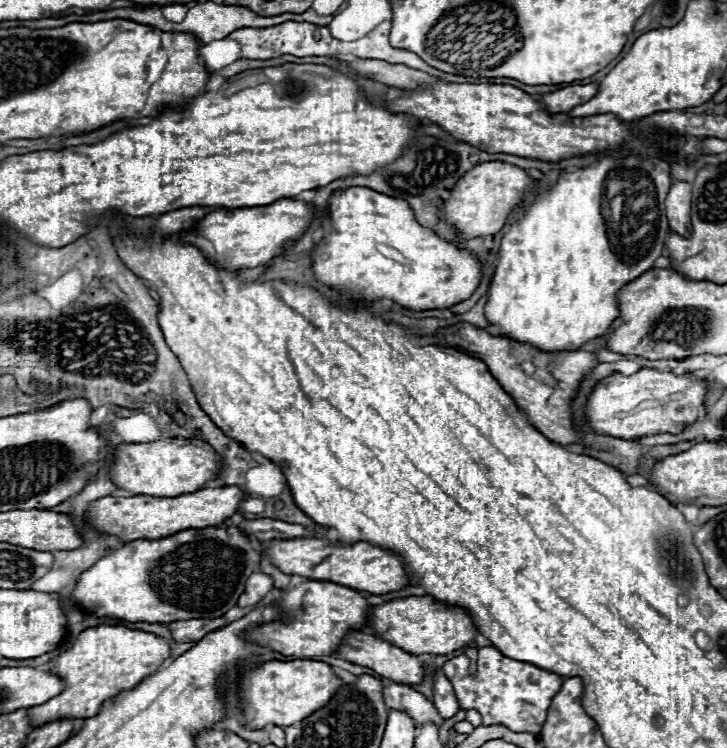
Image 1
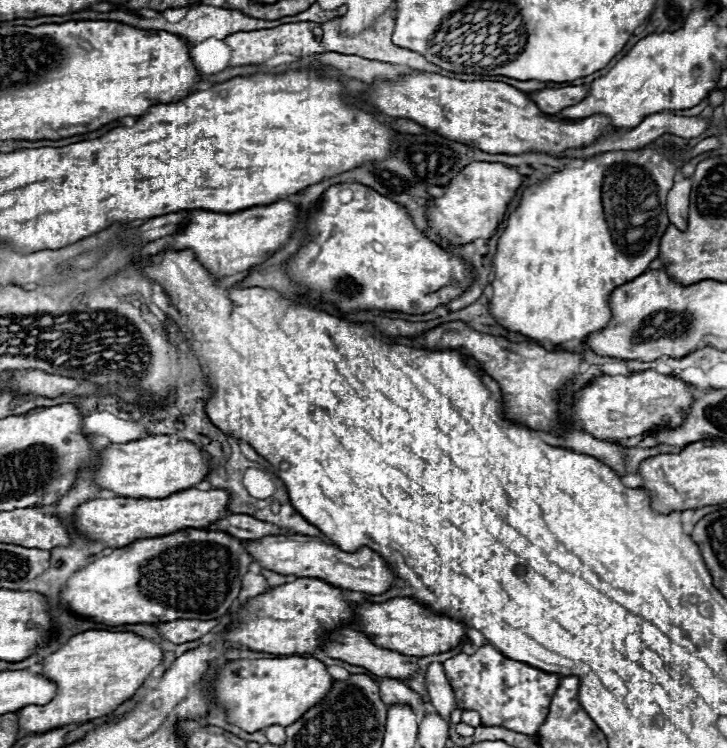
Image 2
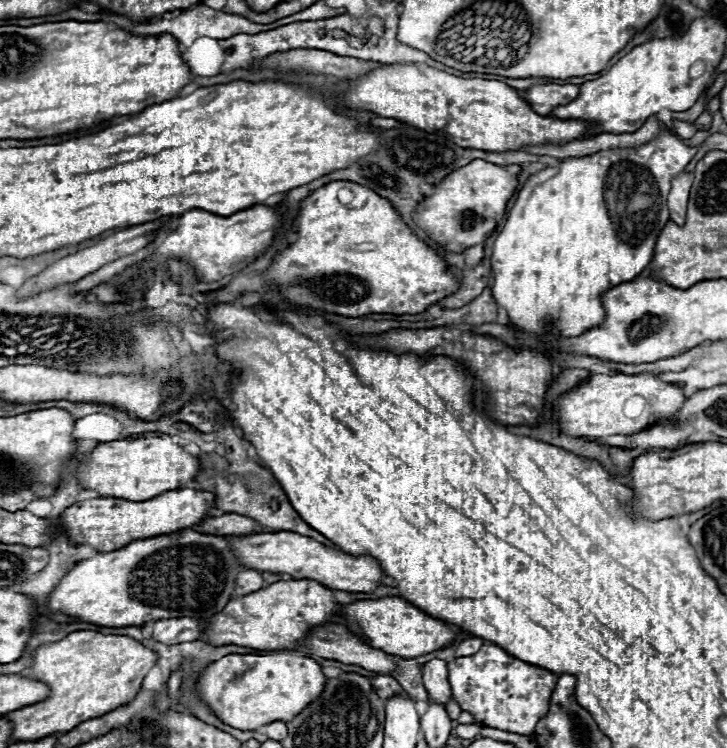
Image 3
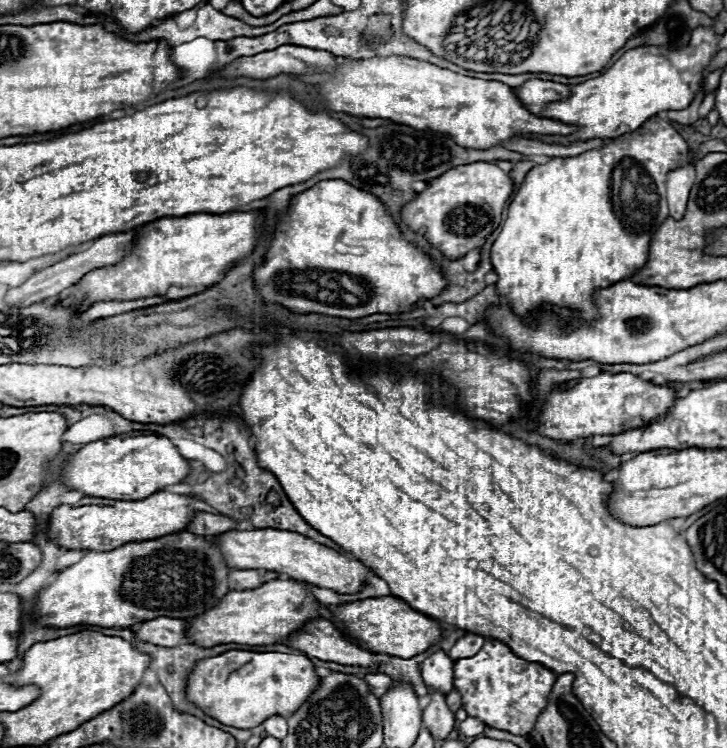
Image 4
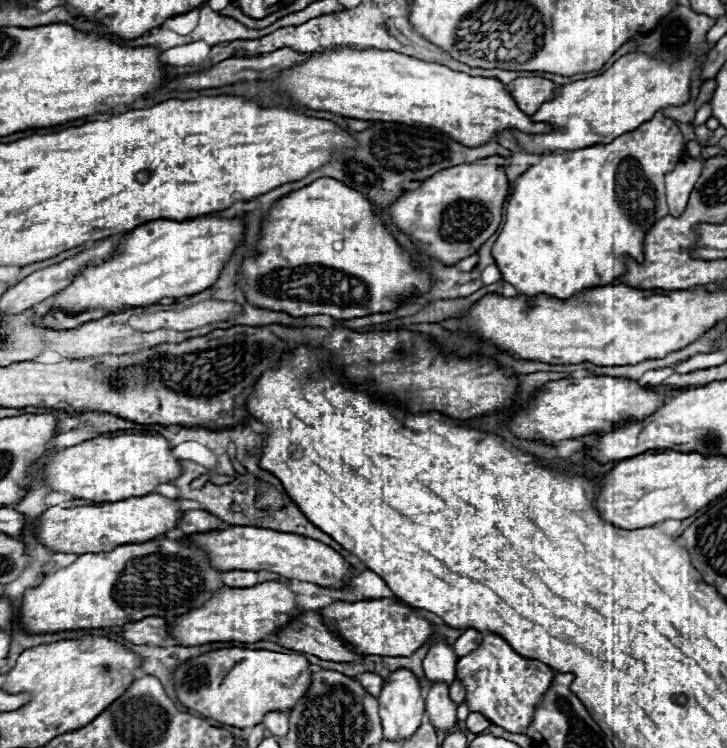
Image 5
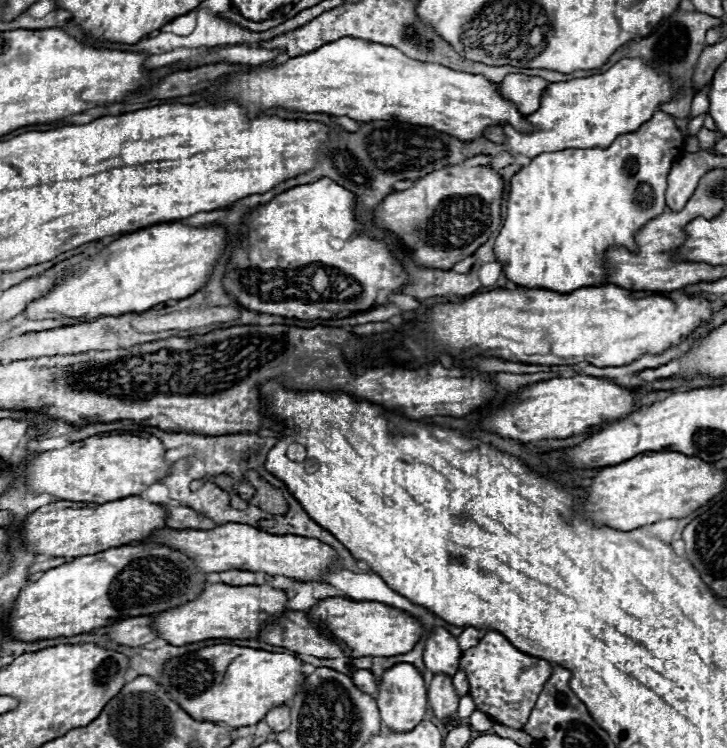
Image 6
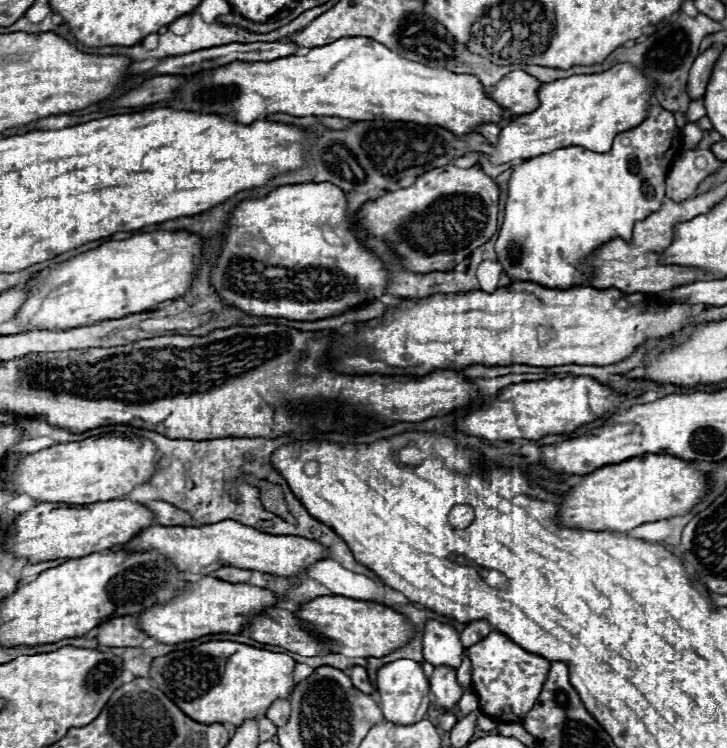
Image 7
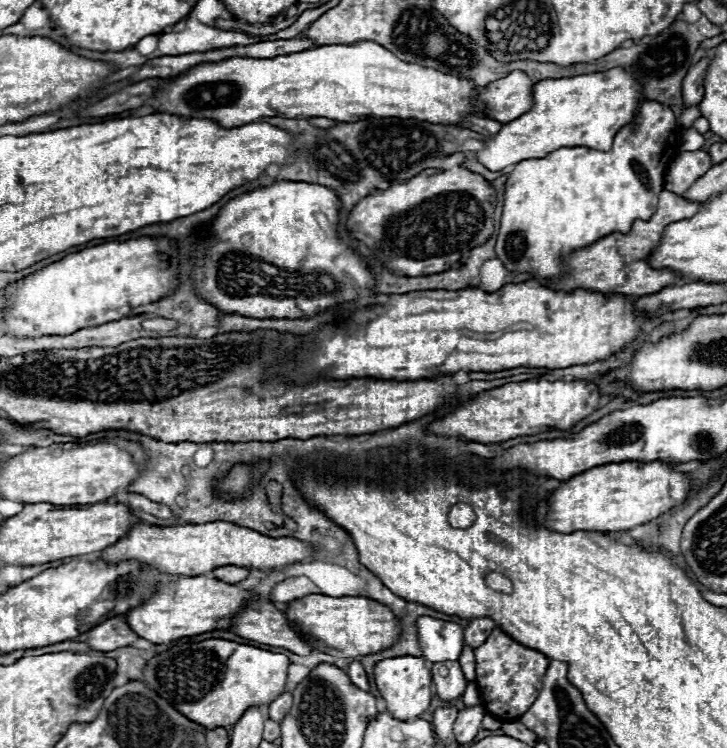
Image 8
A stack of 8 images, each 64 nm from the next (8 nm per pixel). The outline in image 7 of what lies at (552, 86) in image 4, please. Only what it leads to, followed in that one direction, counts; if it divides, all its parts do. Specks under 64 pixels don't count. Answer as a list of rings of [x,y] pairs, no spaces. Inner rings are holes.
[[[514,70],[506,74],[496,86],[488,88],[488,98],[492,98],[498,106],[502,106],[508,112],[508,120],[514,116],[528,114],[538,108],[538,88],[542,82],[538,82],[534,76]]]

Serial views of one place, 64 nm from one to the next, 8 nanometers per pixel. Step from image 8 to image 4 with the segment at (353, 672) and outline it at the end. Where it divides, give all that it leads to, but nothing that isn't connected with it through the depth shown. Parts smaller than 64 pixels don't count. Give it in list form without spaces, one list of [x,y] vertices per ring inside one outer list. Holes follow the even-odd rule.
[[[366,674],[364,680],[366,680],[370,692],[372,692],[374,696],[378,696],[378,698],[380,698],[390,686],[394,686],[394,680],[392,680],[390,676],[386,676],[386,674]]]

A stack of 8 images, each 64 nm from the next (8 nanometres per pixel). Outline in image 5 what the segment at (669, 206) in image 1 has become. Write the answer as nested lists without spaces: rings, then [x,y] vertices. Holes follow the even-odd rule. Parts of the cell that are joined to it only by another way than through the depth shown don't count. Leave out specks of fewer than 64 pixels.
[[[686,156],[682,162],[676,164],[672,172],[666,174],[666,200],[668,200],[672,216],[680,216],[684,212],[688,196],[694,190],[698,176],[702,174],[704,162],[706,158]]]

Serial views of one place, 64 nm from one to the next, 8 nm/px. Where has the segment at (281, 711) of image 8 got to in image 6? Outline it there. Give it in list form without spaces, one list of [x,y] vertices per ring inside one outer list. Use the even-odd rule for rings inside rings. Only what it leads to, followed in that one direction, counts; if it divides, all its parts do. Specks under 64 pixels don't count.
[[[274,706],[264,718],[274,732],[284,732],[290,726],[290,706]]]

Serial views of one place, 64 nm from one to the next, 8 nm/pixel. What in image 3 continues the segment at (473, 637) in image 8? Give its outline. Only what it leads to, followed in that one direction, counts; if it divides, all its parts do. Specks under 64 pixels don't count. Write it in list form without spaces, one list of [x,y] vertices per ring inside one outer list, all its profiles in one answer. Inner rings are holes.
[[[472,636],[472,638],[466,638],[466,640],[462,640],[460,642],[460,646],[456,648],[456,652],[454,652],[454,656],[458,658],[458,656],[472,656],[474,652],[478,652],[480,650],[480,646],[484,644],[484,640],[482,638],[476,638],[476,636]]]

